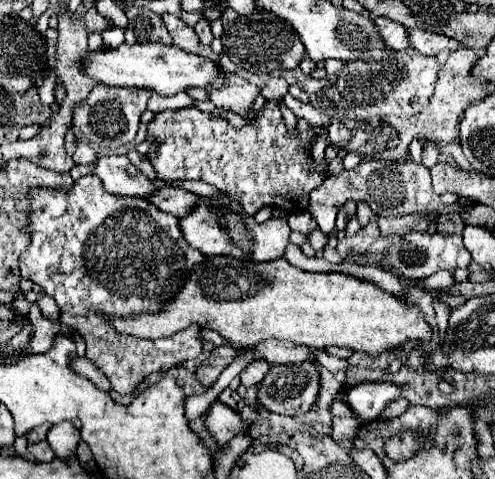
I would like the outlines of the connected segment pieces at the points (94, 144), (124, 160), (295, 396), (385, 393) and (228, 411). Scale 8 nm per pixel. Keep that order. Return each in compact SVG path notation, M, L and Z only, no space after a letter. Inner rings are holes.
M96 85L90 95L74 107L72 127L80 131L86 143L96 151L116 151L128 145L138 131L140 115L146 109L146 101L150 99L152 91L146 89L132 89L132 87L110 87L110 85Z
M126 155L98 159L94 175L104 181L104 189L110 193L150 197L158 189L158 185L154 185L140 169L136 169Z
M304 361L304 363L294 363L294 365L274 365L268 373L268 377L264 377L264 381L260 383L260 395L258 395L258 403L278 415L306 415L318 395L320 395L322 383L320 383L320 371L316 367L316 363L312 361Z
M392 381L360 383L346 391L348 405L362 421L376 419L378 413L382 413L386 409L386 405L390 405L398 397L402 397L402 387Z
M216 401L206 415L206 427L212 433L212 437L224 445L228 443L234 435L242 435L248 433L250 429L244 427L244 421L240 417L240 413L236 413L232 407Z

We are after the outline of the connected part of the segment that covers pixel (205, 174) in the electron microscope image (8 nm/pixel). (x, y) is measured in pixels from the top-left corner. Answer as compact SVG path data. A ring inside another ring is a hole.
M268 101L260 114L255 115L242 129L234 129L230 127L224 119L212 115L212 113L204 113L196 107L188 107L188 109L178 109L178 111L160 111L154 115L154 119L148 123L148 137L152 137L156 141L156 151L152 151L148 155L148 161L152 163L158 179L162 181L204 181L214 185L218 191L222 191L224 195L228 195L230 199L236 199L242 209L250 215L254 215L258 209L270 205L282 211L290 211L290 213L300 213L308 207L308 195L312 189L316 189L322 179L328 175L326 167L328 163L316 163L310 155L308 149L300 147L300 139L298 133L294 135L294 139L288 135L288 129L282 121L282 113L278 109L276 101Z

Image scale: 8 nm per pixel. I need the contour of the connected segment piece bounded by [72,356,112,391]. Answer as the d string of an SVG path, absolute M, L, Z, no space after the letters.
M85 356L78 357L76 363L72 364L72 368L76 369L76 373L79 375L90 379L90 381L94 381L100 389L104 389L104 391L110 391L112 389L110 387L110 381L106 379L106 375L100 369L94 367Z

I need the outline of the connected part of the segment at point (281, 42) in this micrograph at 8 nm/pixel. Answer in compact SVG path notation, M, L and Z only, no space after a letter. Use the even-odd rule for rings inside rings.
M226 9L222 13L224 33L222 33L222 45L228 57L254 73L272 73L274 69L296 69L300 61L306 55L306 49L296 37L296 31L286 21L280 21L272 17L272 13L252 13L252 15L238 15L232 9Z

